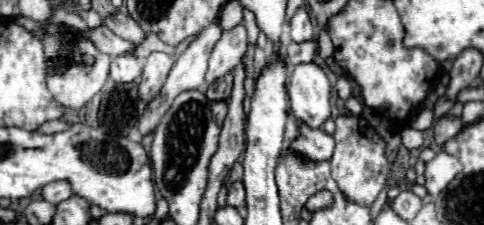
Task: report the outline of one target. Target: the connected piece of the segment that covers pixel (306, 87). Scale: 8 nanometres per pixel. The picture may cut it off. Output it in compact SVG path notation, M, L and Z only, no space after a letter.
M316 62L294 66L288 82L292 112L312 128L320 128L330 118L332 86L326 72Z

